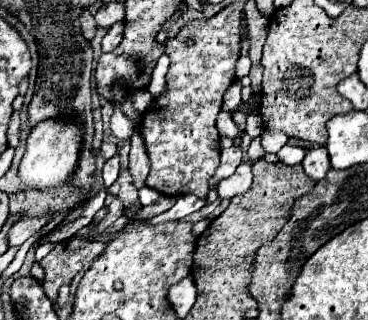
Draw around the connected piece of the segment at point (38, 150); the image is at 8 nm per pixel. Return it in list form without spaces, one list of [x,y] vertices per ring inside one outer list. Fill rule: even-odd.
[[[40,122],[26,140],[26,152],[18,166],[18,178],[28,190],[48,192],[64,186],[78,158],[78,126],[62,126],[62,122]]]

